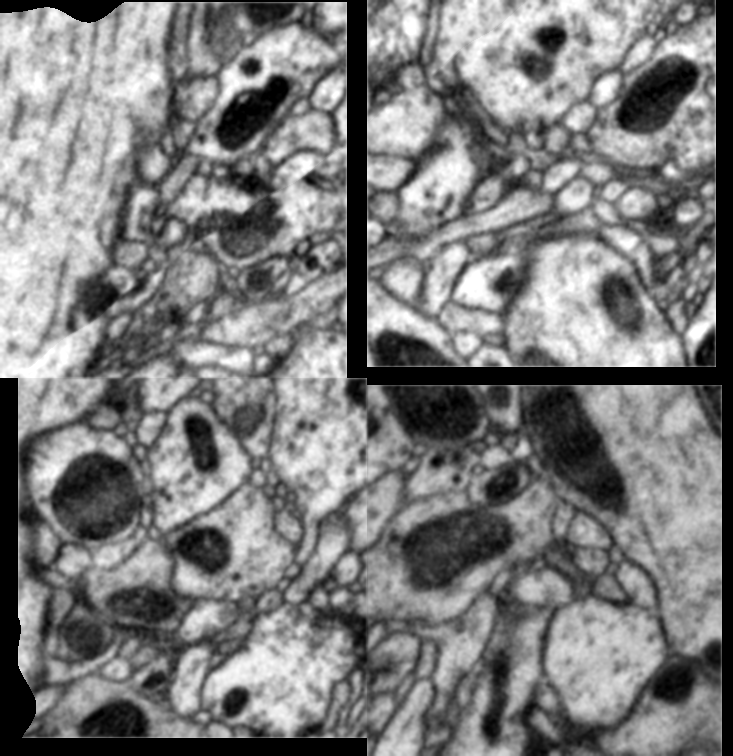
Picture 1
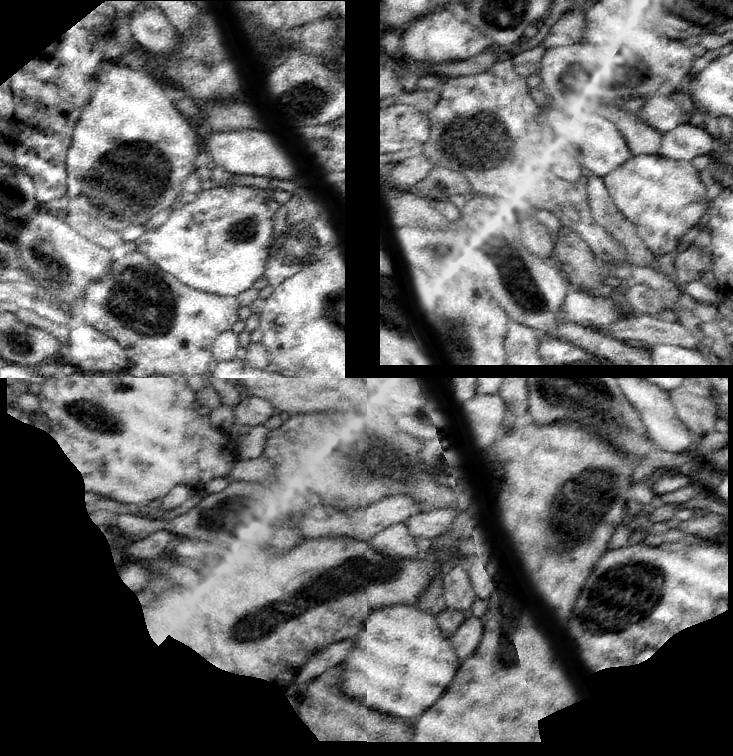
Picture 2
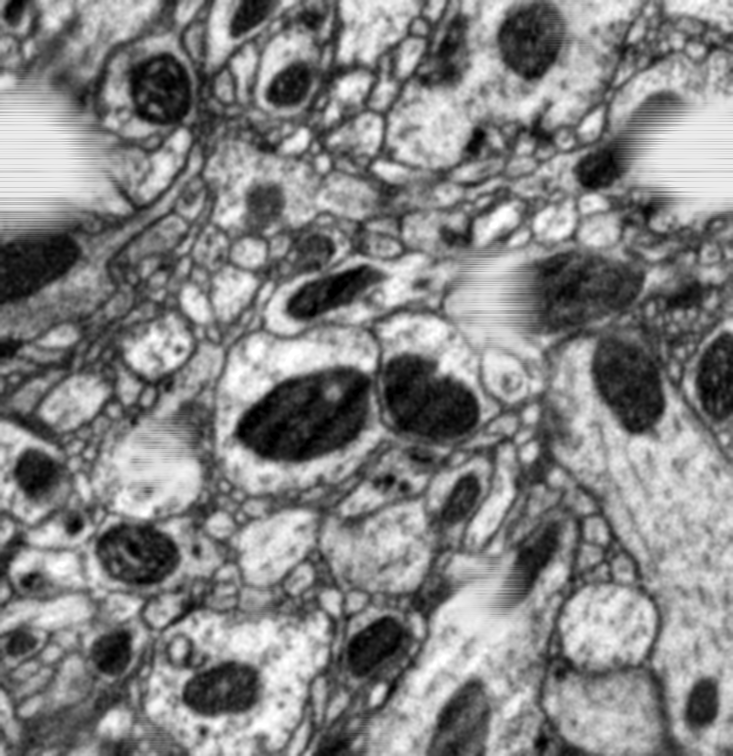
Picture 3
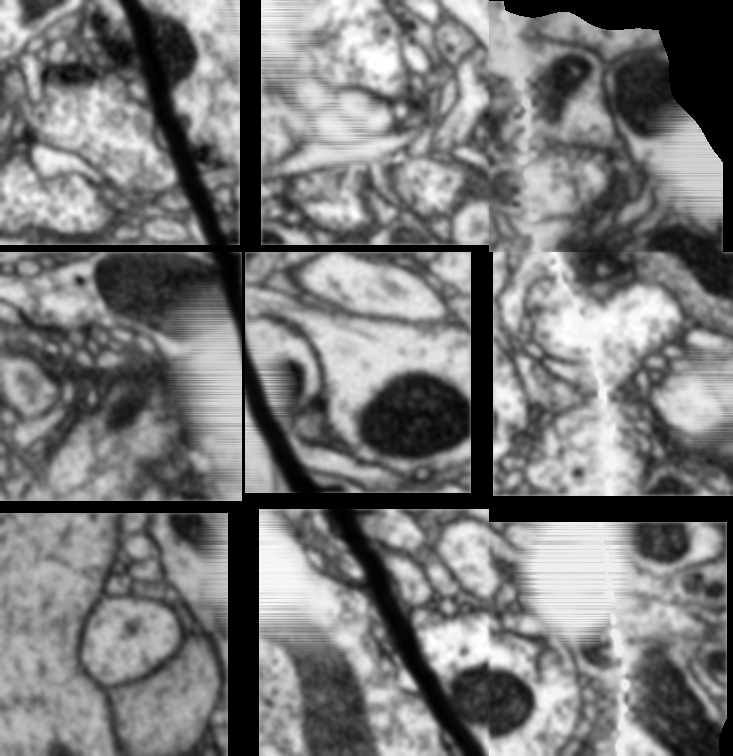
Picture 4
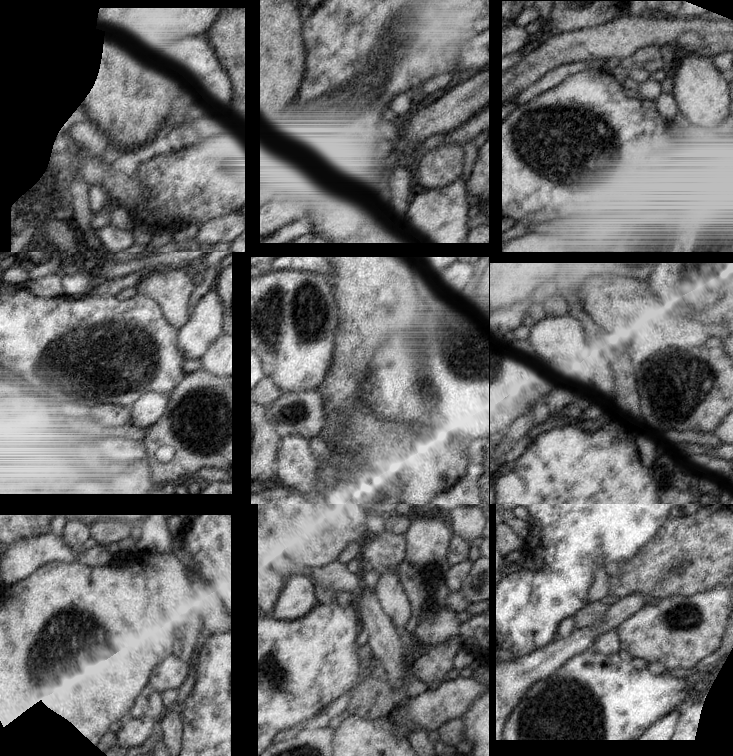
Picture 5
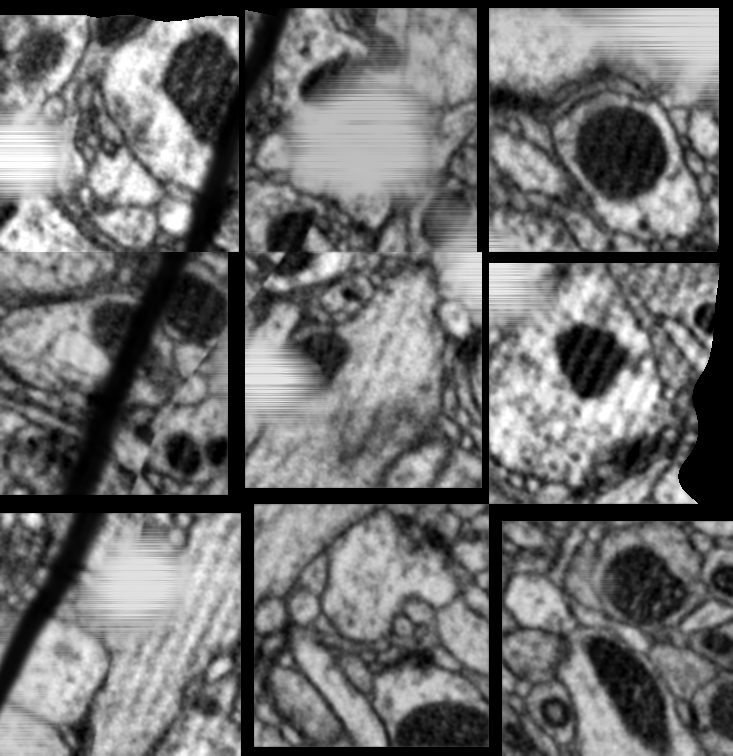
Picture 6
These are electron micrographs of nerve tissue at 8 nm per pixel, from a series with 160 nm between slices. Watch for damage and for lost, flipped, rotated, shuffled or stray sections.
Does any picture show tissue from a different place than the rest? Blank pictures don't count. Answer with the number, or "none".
none

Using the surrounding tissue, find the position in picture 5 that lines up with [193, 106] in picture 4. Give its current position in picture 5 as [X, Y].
[112, 598]

